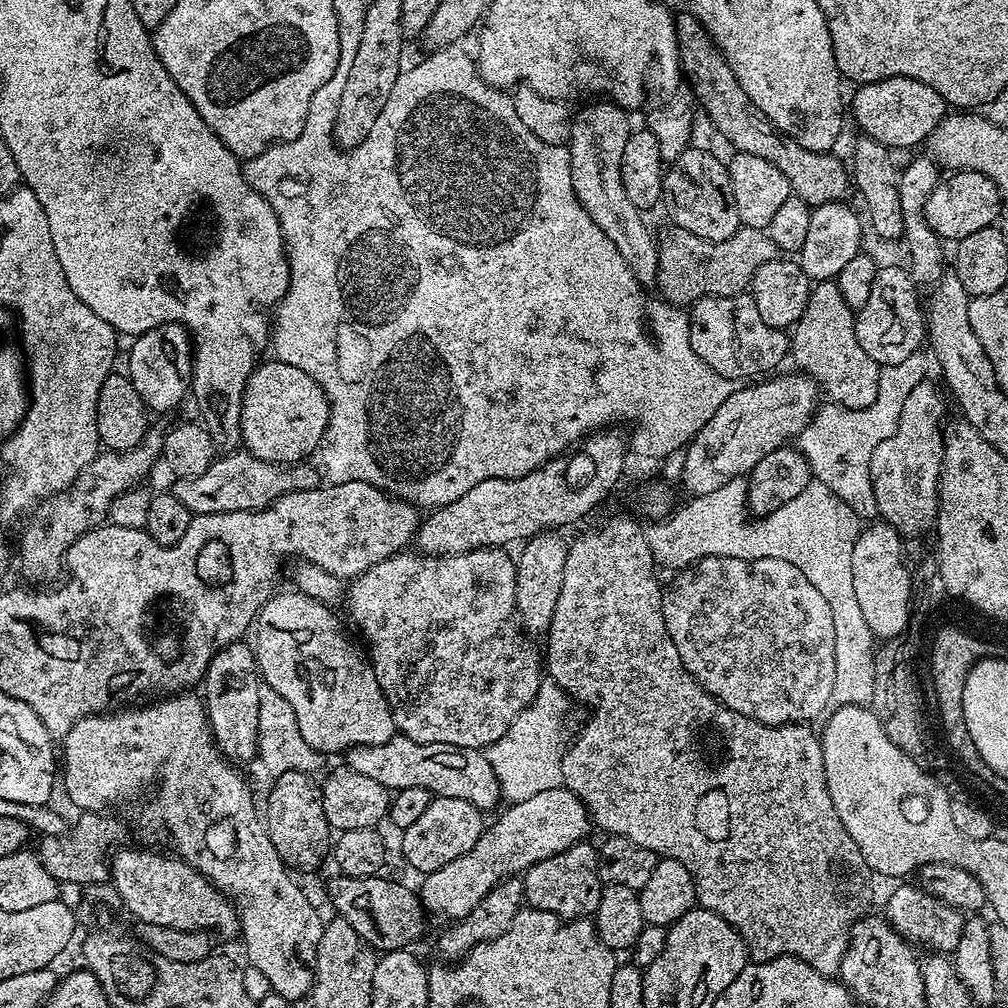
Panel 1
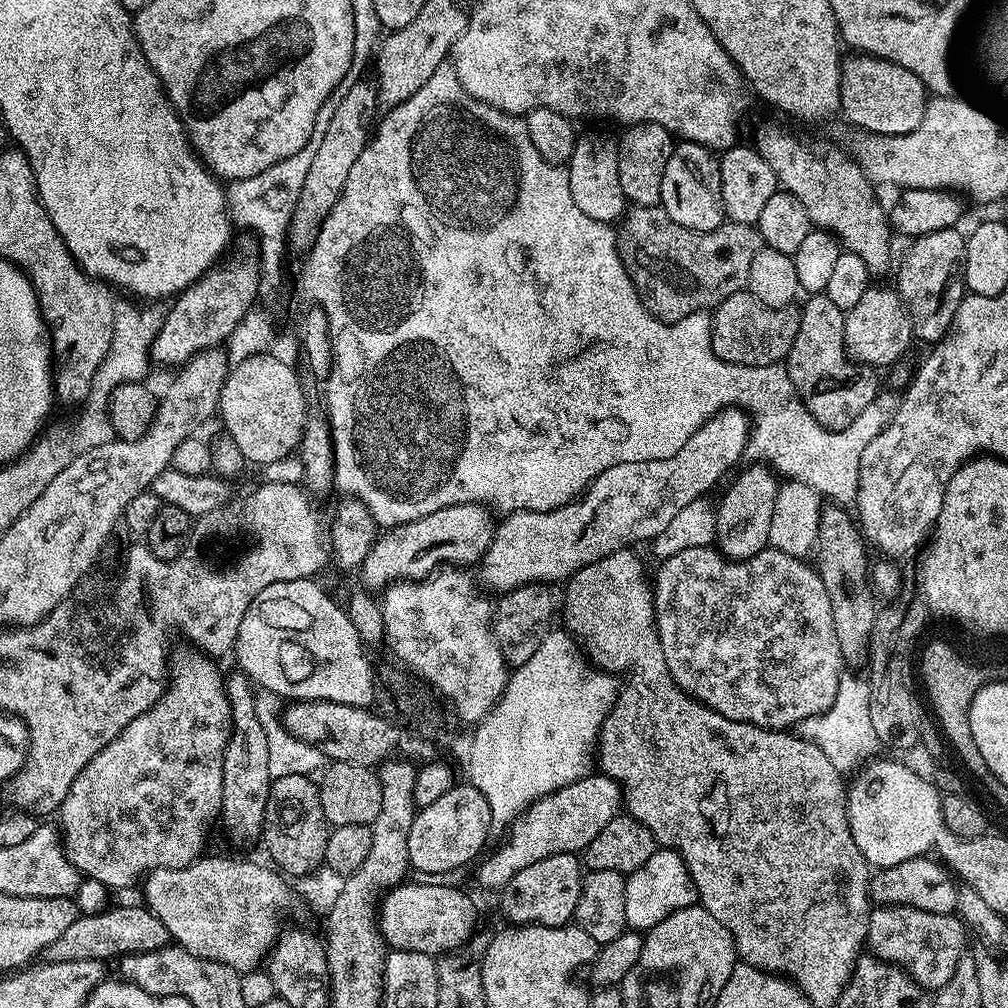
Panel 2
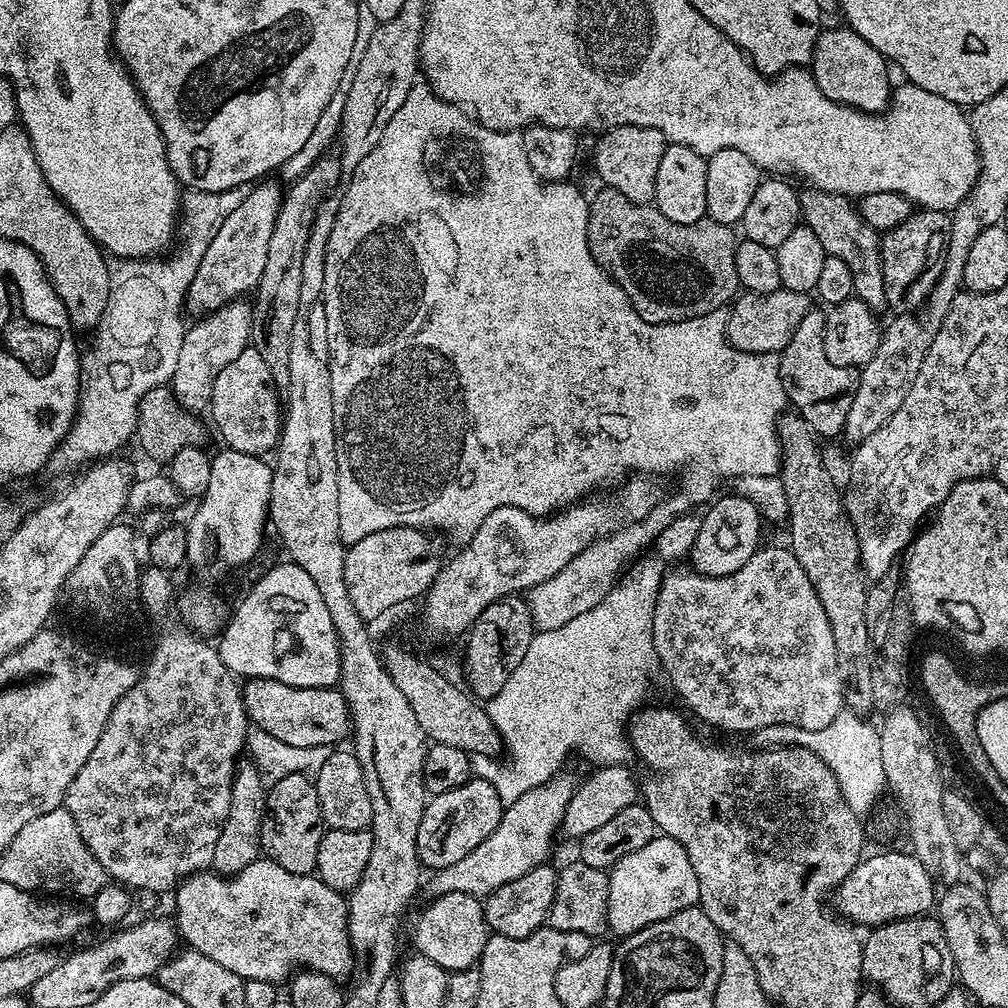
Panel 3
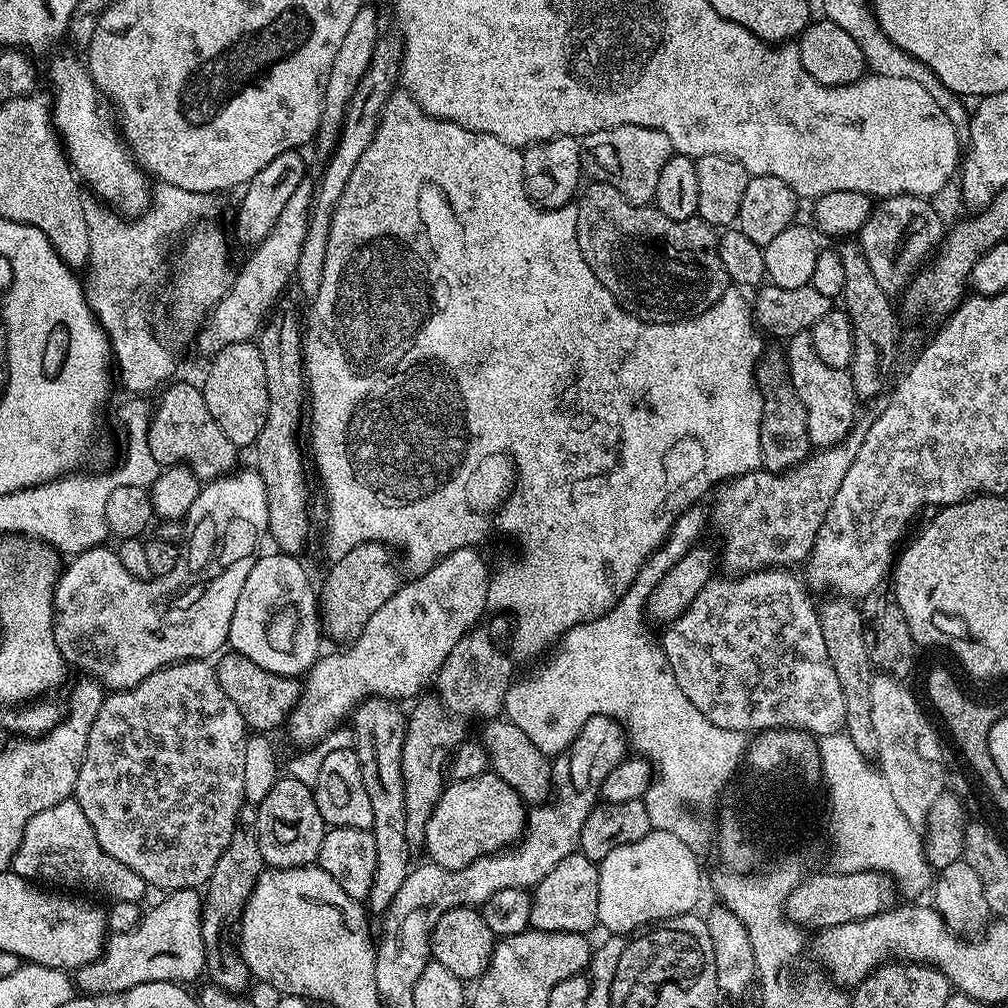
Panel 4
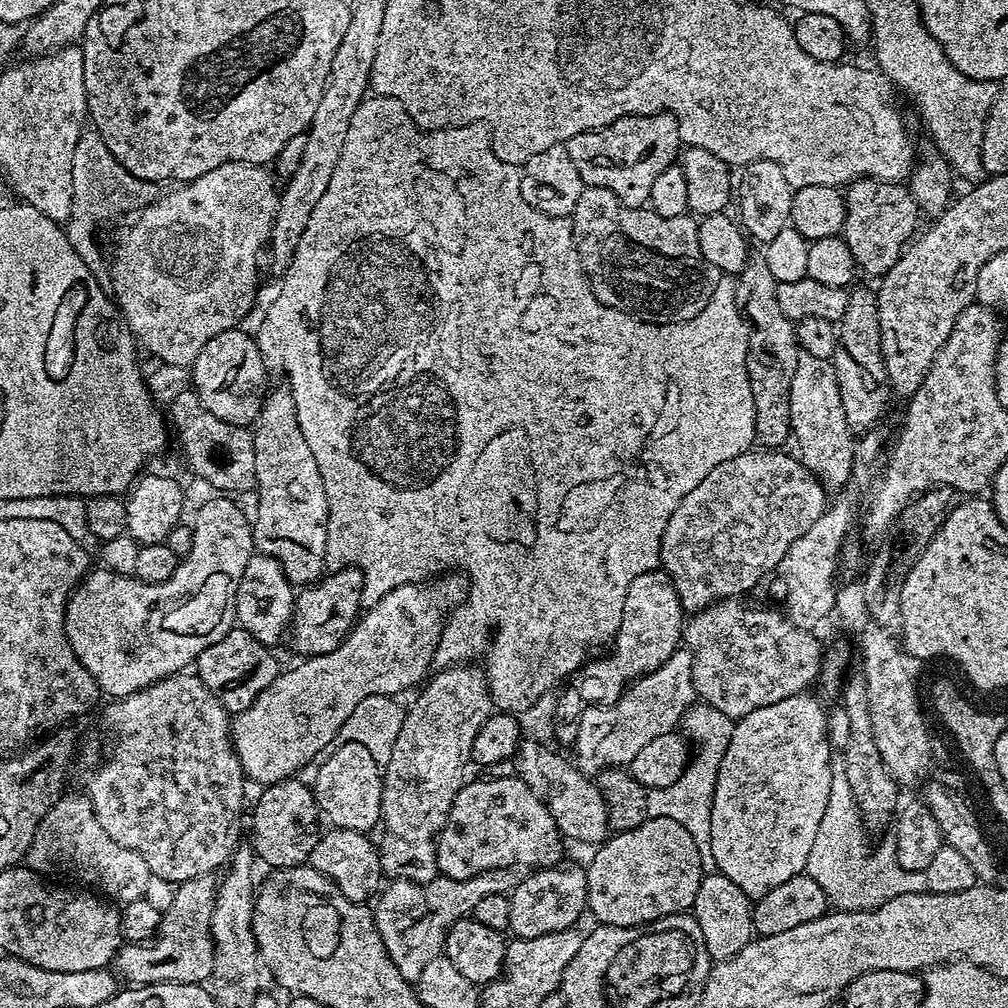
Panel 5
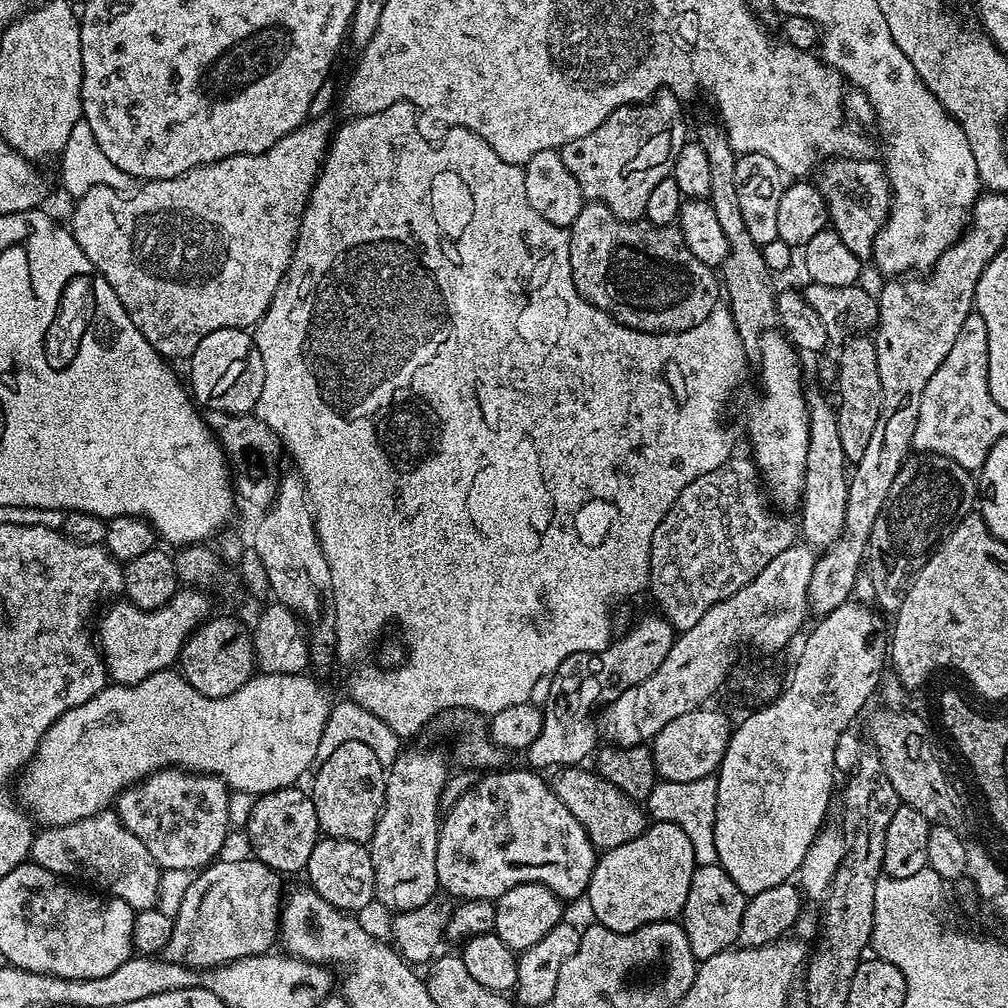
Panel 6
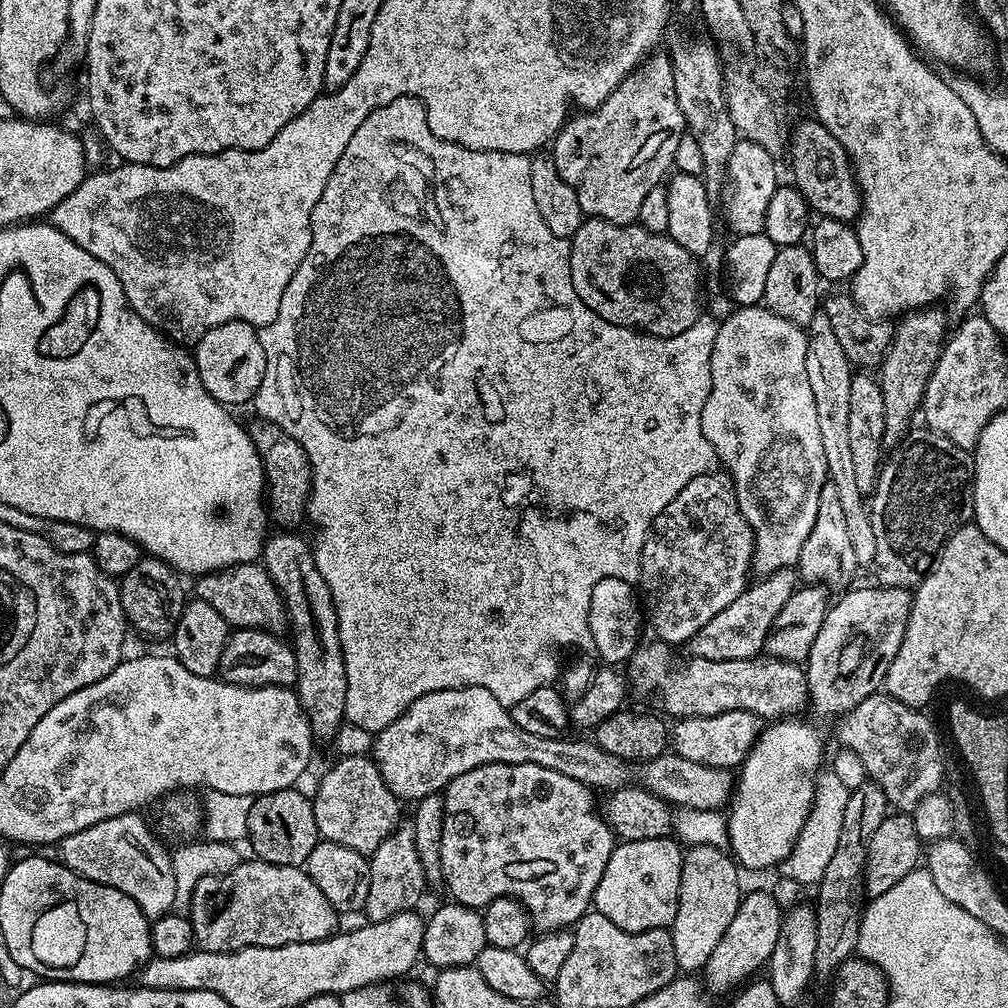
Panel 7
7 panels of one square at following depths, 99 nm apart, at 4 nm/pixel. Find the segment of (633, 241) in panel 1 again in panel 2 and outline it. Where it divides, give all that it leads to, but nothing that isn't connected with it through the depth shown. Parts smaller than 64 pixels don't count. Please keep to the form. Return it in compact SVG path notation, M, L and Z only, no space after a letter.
M600 132L577 135L574 154L570 154L566 165L570 194L578 205L578 210L582 210L586 218L594 218L609 226L615 225L625 215L628 206L621 182L618 181L617 147L615 139L607 140Z

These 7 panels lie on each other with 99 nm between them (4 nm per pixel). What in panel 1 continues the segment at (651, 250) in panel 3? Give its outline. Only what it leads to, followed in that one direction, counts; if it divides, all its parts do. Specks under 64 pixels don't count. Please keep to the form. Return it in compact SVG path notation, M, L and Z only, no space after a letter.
M673 227L658 240L658 270L655 287L672 304L691 306L707 296L739 296L751 285L754 272L777 259L778 249L767 231L741 228L722 242L710 242Z

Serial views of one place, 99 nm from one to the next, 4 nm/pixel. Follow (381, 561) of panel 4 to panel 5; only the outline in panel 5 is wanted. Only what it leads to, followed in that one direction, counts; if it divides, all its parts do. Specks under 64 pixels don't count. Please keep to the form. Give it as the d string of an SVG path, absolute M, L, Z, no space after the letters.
M346 567L325 575L297 595L296 610L292 613L290 625L290 640L292 636L292 648L300 658L335 652L336 647L358 623L363 594L364 575L358 568Z

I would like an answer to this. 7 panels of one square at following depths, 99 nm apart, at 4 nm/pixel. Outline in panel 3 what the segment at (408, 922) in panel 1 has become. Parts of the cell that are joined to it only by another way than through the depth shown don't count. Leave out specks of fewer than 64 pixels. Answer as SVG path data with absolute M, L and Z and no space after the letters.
M451 892L429 899L429 904L416 916L416 921L412 924L412 944L419 955L430 958L438 966L442 966L444 971L451 974L461 972L467 968L475 968L482 958L482 950L486 950L486 942L490 935L490 929L484 917L484 905L477 897L461 892Z

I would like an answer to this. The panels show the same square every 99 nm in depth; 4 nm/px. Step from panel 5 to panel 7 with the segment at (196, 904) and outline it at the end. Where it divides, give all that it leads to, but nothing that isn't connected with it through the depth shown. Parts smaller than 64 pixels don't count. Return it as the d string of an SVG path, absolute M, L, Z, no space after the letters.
M245 859L235 870L228 873L228 897L220 908L220 913L213 920L196 920L194 924L194 940L206 952L237 952L240 948L277 948L298 942L318 942L326 940L337 931L338 913L330 902L326 902L326 894L314 886L303 867L278 866L268 864L265 860Z

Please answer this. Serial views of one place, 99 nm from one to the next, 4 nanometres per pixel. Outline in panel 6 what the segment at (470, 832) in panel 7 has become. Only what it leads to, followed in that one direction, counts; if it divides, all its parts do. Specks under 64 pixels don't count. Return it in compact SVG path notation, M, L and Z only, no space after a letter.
M524 766L519 767L512 768L509 772L492 770L487 774L481 775L477 779L476 785L470 790L466 790L466 794L462 794L462 798L458 798L458 802L453 808L447 809L440 826L440 837L436 847L436 865L438 866L440 888L443 891L448 891L450 895L456 896L455 898L460 900L490 900L494 902L502 894L506 894L506 890L510 890L519 884L541 884L550 889L555 896L559 896L561 901L569 902L568 900L576 900L579 896L581 899L587 893L588 883L594 874L594 866L598 859L598 849L592 844L581 822L578 822L574 814L563 805L562 799L558 798L558 794L553 790L551 783L547 779L543 780L540 777L543 775L539 771L529 770Z

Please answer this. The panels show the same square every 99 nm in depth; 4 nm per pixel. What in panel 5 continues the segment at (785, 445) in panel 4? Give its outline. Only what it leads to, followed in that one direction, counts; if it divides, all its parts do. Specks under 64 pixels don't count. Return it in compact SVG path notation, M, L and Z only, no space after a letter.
M762 254L749 255L746 266L735 277L736 301L744 319L748 321L748 353L746 354L746 374L750 378L750 394L754 394L754 410L756 411L756 440L765 449L776 450L790 440L792 423L790 422L790 382L794 378L794 370L798 370L798 358L802 354L796 343L796 326L786 314L782 314L782 306L778 306L777 282L774 274L770 274L770 266L766 266L766 258Z

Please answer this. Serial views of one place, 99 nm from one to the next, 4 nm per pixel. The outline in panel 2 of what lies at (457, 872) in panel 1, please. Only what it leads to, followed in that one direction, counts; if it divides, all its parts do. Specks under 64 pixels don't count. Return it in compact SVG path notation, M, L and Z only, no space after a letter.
M603 774L583 776L570 786L535 800L521 816L517 816L503 837L505 840L479 861L476 880L484 888L502 890L518 870L526 870L526 866L534 866L534 862L542 862L542 858L563 852L583 853L606 822L621 815L621 812L622 789L617 781Z

